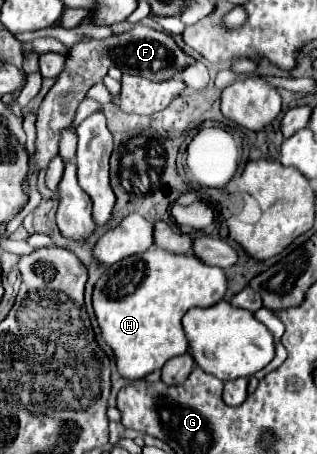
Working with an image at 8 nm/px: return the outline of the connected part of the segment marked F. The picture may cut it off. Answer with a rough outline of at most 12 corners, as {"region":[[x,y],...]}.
{"region":[[136,25],[70,47],[42,101],[36,163],[58,155],[62,131],[110,67],[152,81],[194,63],[168,37]]}

